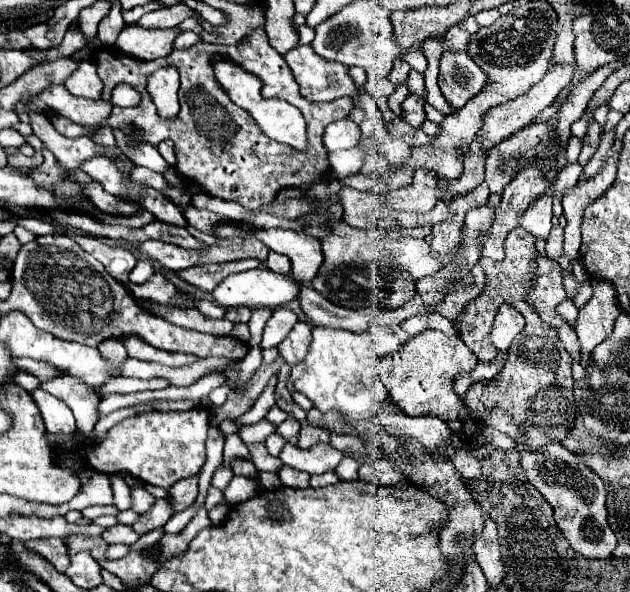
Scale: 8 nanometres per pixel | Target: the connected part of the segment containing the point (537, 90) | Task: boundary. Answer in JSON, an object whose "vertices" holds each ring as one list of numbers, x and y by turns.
{"vertices":[[561,64,561,66,551,66,549,72,541,78,541,82,533,84,525,94,513,98,511,102,505,102,501,106,495,106,493,110,485,112,485,118,481,122,481,130,479,130,479,140,485,142,485,150,489,150,491,146,495,146,497,142,501,142,503,138,509,138,511,134,515,134,517,130,521,130,523,126,527,126,541,110,549,108,555,98,559,96,559,92,563,88,567,88,571,84,571,78,573,78,573,64]]}

